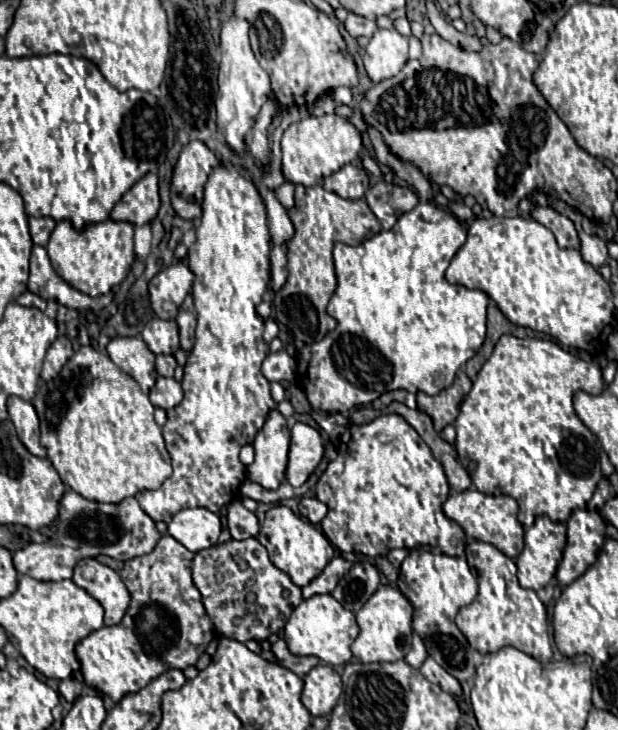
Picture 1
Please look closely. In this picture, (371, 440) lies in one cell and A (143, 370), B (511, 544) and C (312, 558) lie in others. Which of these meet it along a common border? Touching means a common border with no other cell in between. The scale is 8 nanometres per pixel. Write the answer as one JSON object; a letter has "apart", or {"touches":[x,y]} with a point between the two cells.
{"A":"apart","B":{"touches":[452,519]},"C":{"touches":[327,538]}}

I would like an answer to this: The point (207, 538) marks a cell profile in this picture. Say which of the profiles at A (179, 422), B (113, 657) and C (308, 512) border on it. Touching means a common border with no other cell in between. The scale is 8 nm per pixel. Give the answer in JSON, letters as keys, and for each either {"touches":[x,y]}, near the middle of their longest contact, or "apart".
{"A":{"touches":[193,507]},"B":{"touches":[180,543]},"C":"apart"}

